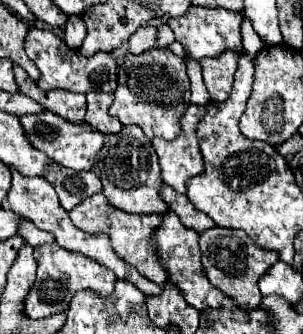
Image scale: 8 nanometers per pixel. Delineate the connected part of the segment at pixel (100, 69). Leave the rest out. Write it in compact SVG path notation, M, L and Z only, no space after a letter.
M30 28L24 48L26 48L28 58L42 72L42 76L38 80L38 86L42 90L62 88L62 90L80 92L80 94L88 94L88 92L112 94L118 88L118 62L112 54L98 52L98 54L86 58L80 52L68 48L66 42L62 38L58 38L56 34L52 34L50 30L38 30L38 28Z

